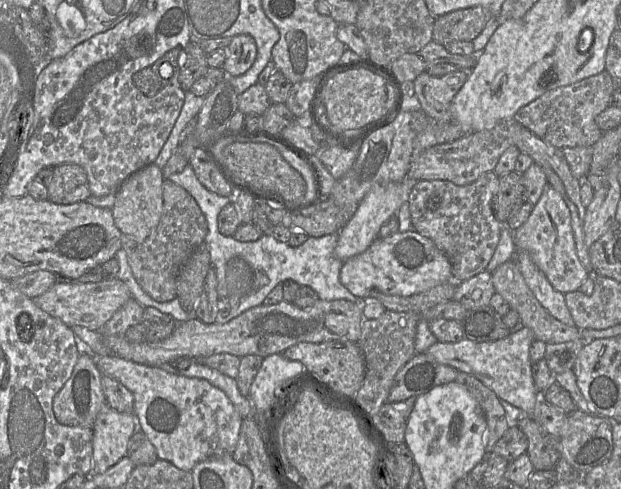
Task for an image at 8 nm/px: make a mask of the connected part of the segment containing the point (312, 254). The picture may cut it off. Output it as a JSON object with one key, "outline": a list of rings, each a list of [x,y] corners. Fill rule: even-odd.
{"outline":[[[189,164],[183,171],[174,173],[167,179],[183,187],[194,198],[207,222],[208,232],[204,241],[210,254],[211,267],[206,275],[194,315],[203,323],[224,324],[243,312],[262,305],[272,289],[285,280],[293,280],[300,286],[311,287],[321,300],[345,299],[359,303],[363,299],[354,296],[340,282],[339,274],[343,262],[334,252],[337,234],[309,236],[297,247],[277,241],[272,235],[262,235],[256,241],[240,242],[233,236],[224,236],[218,229],[218,214],[231,202],[230,197],[220,196],[206,189]]]}

